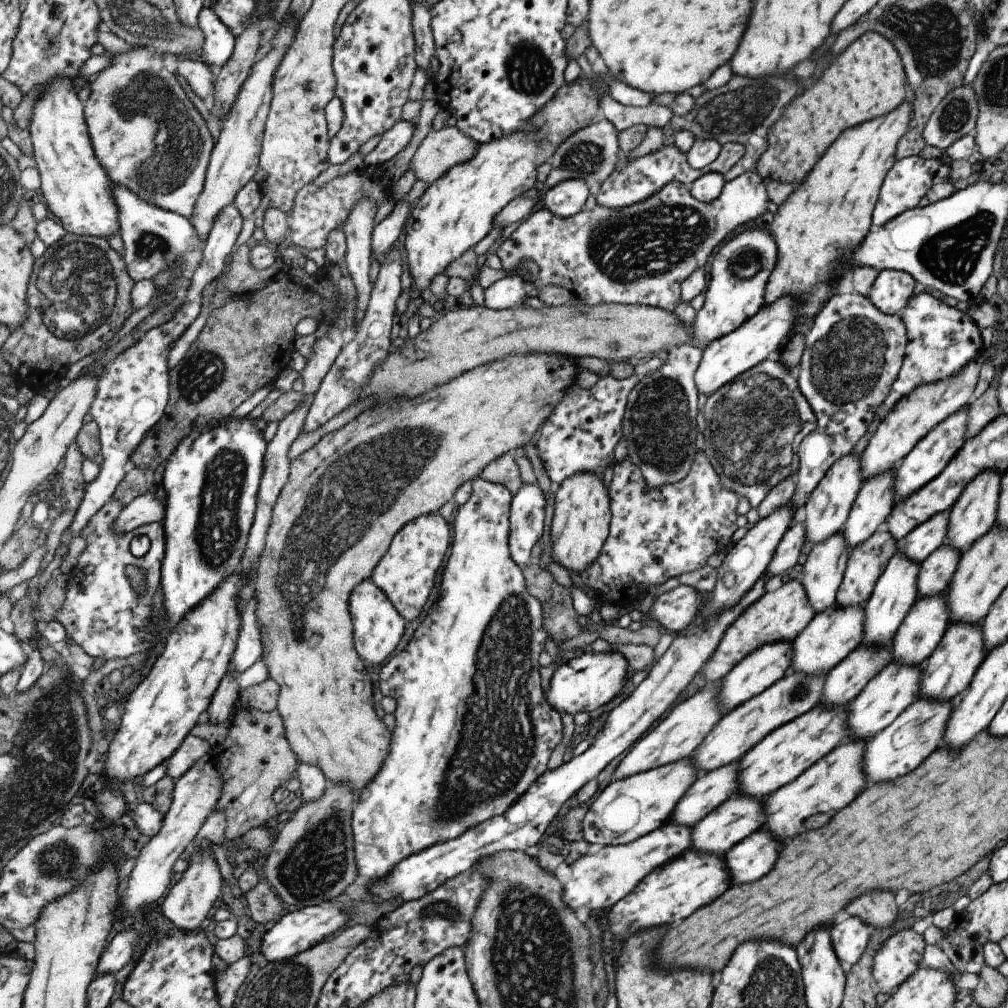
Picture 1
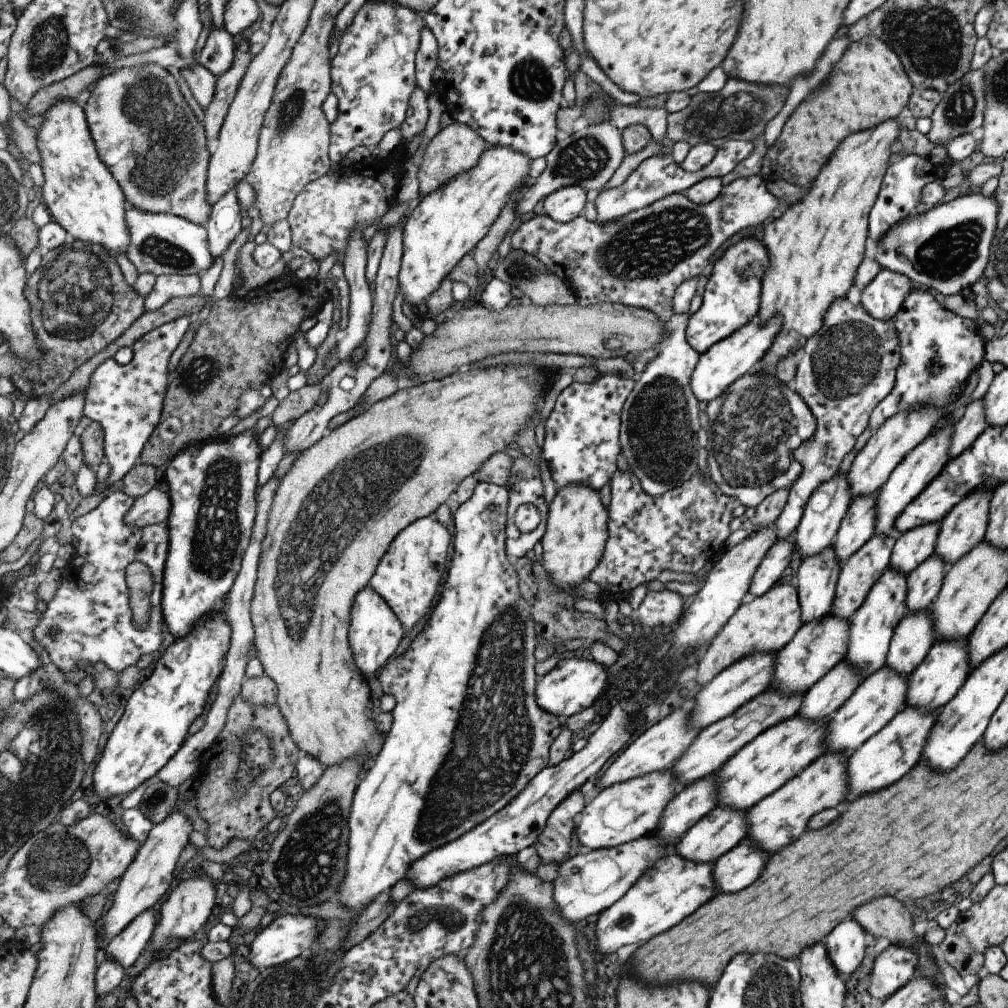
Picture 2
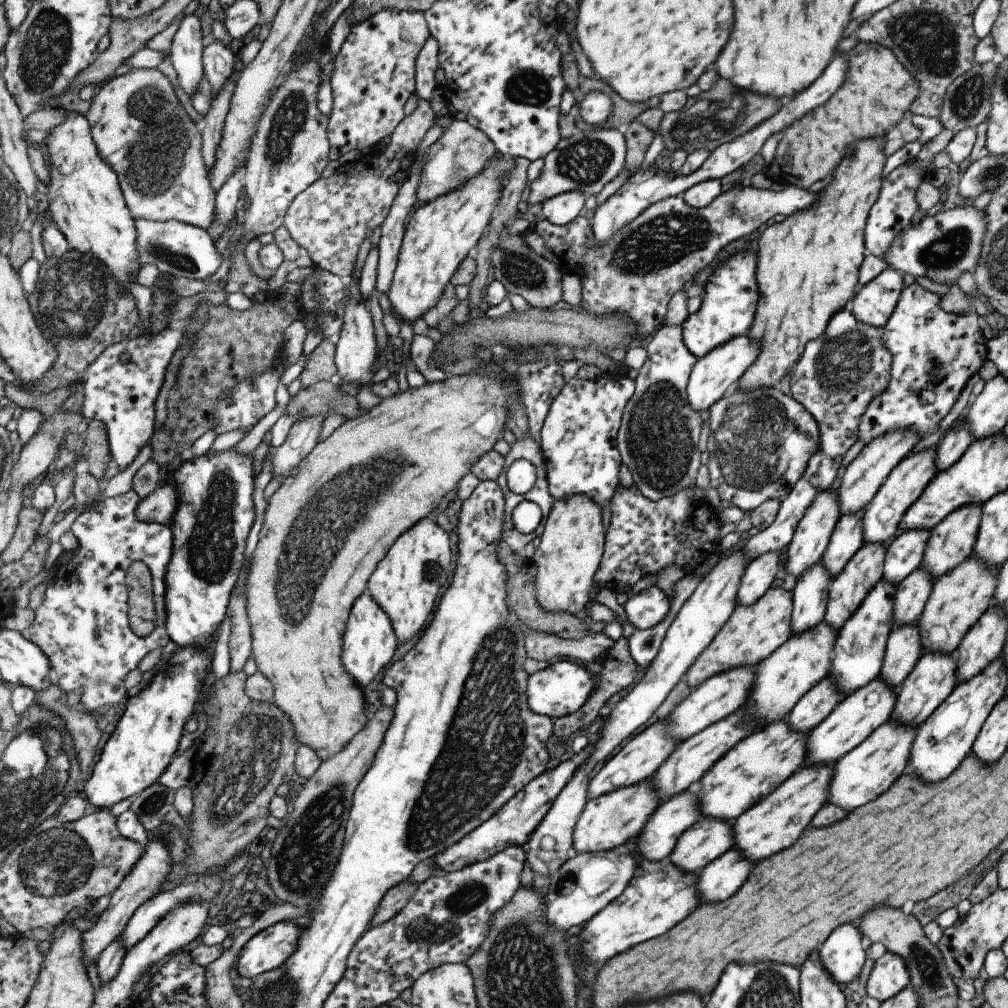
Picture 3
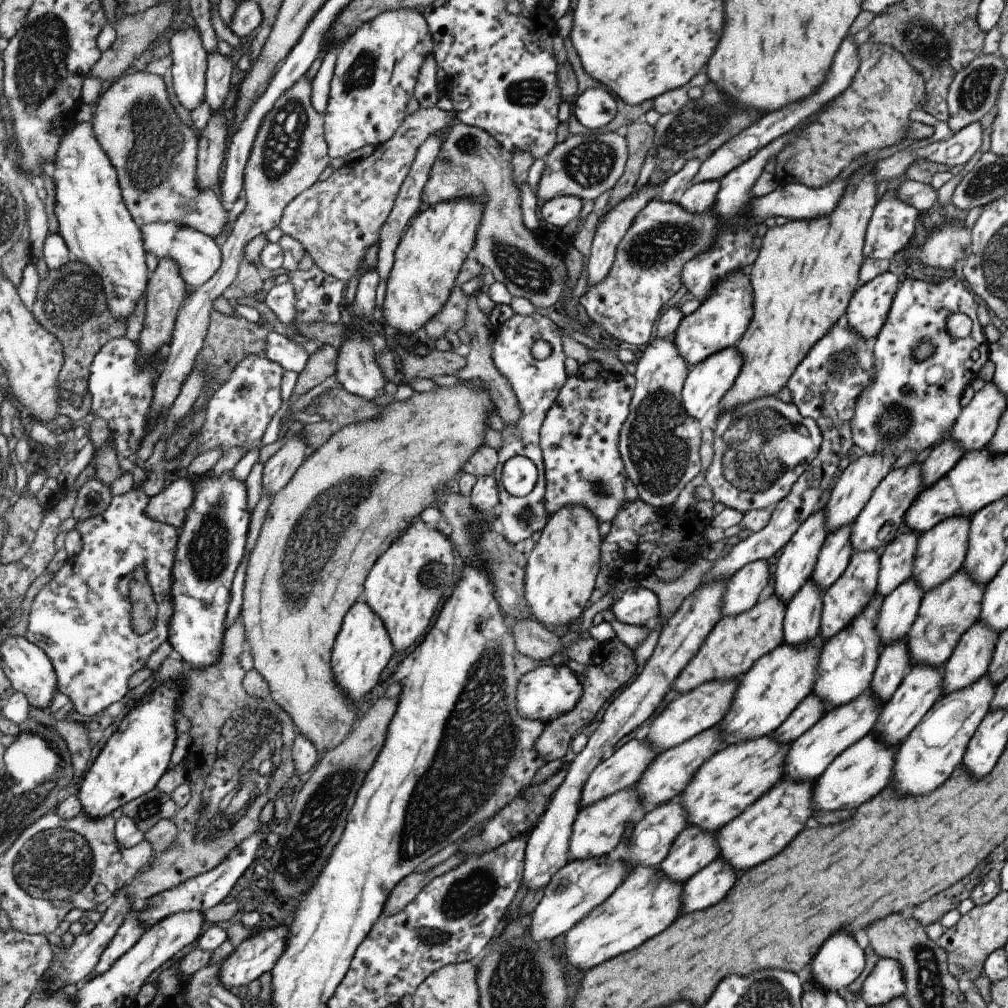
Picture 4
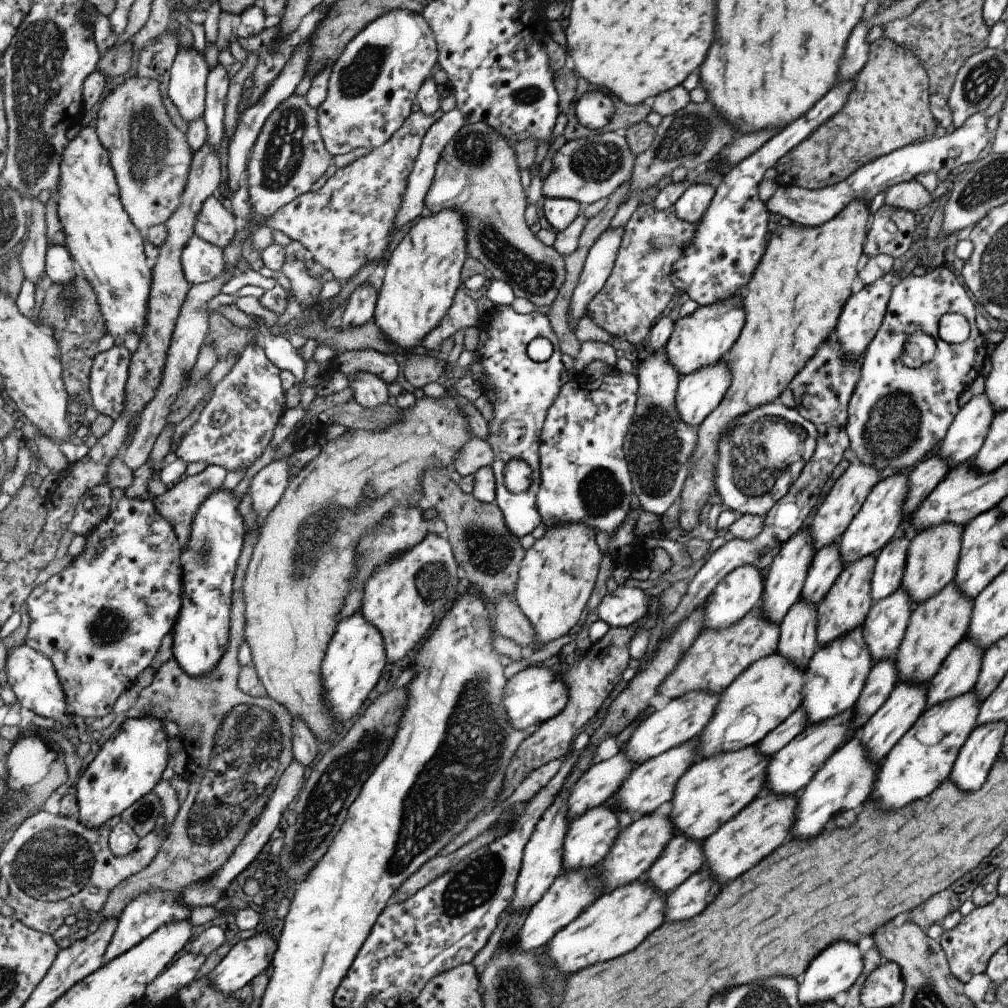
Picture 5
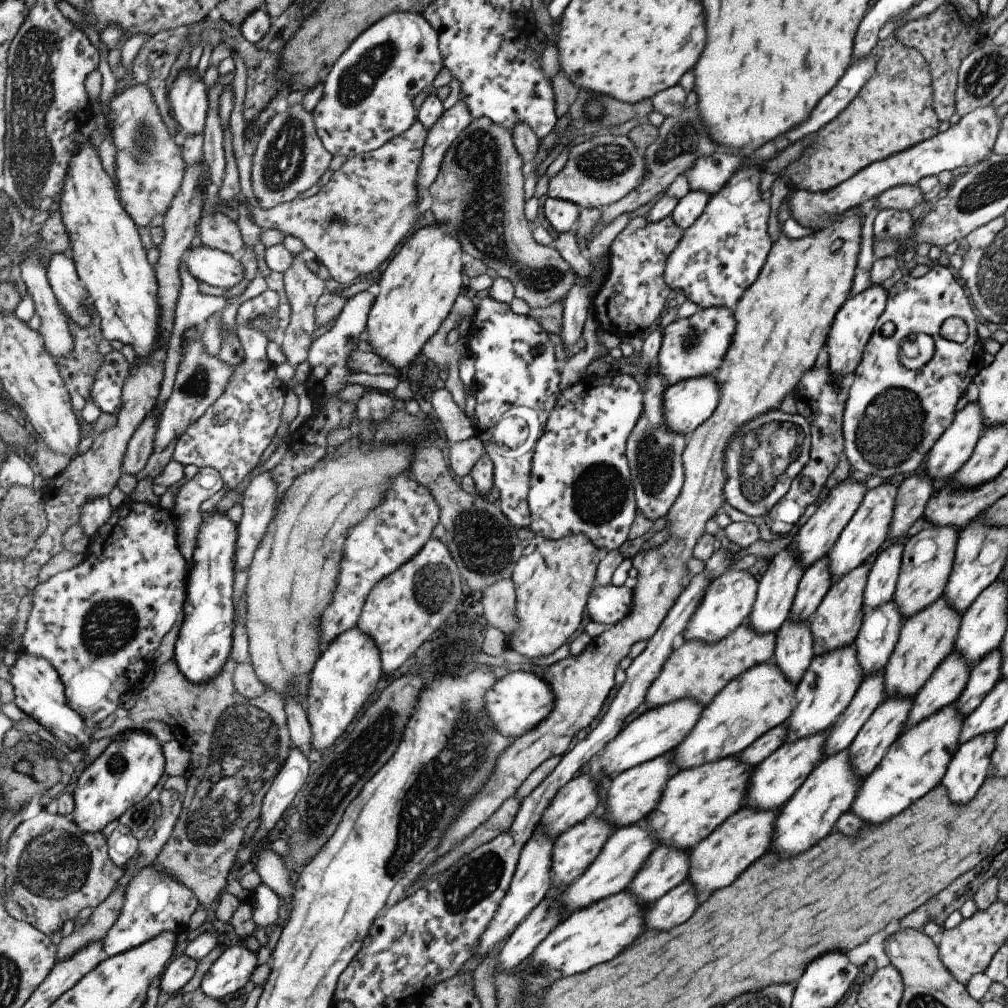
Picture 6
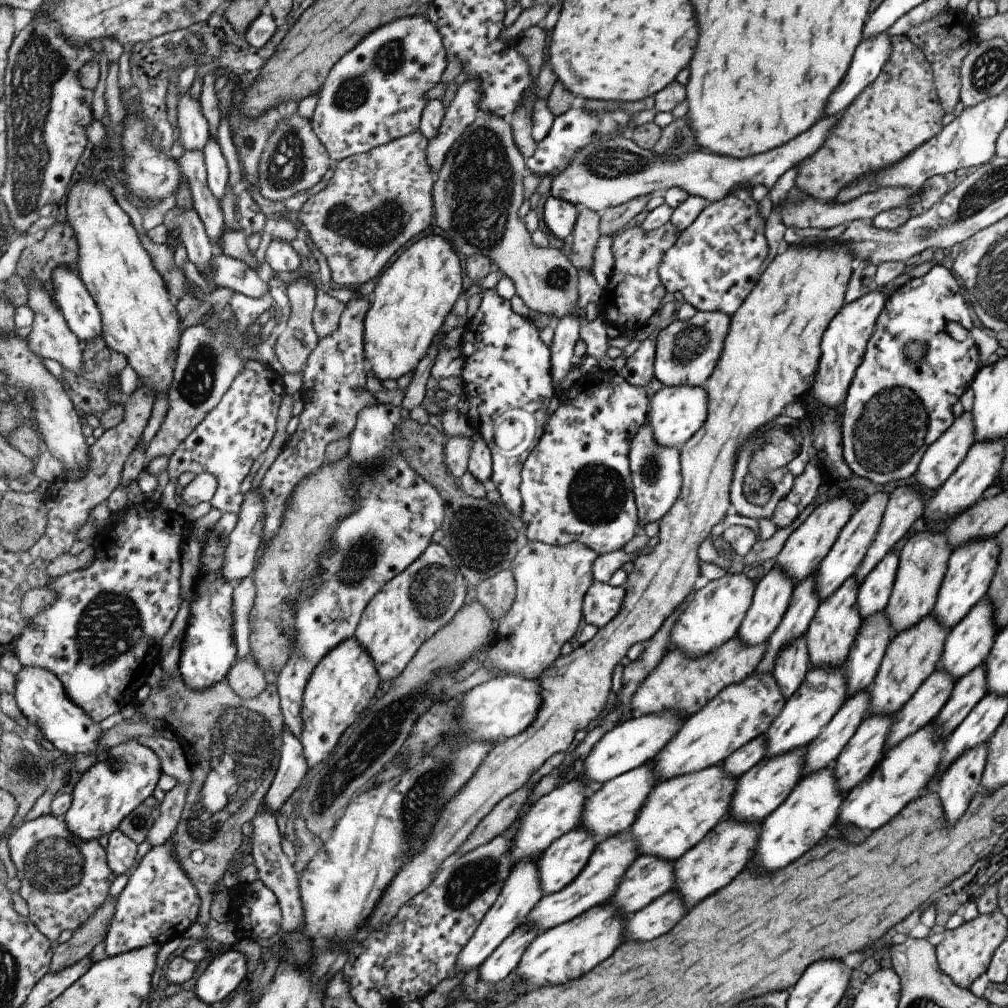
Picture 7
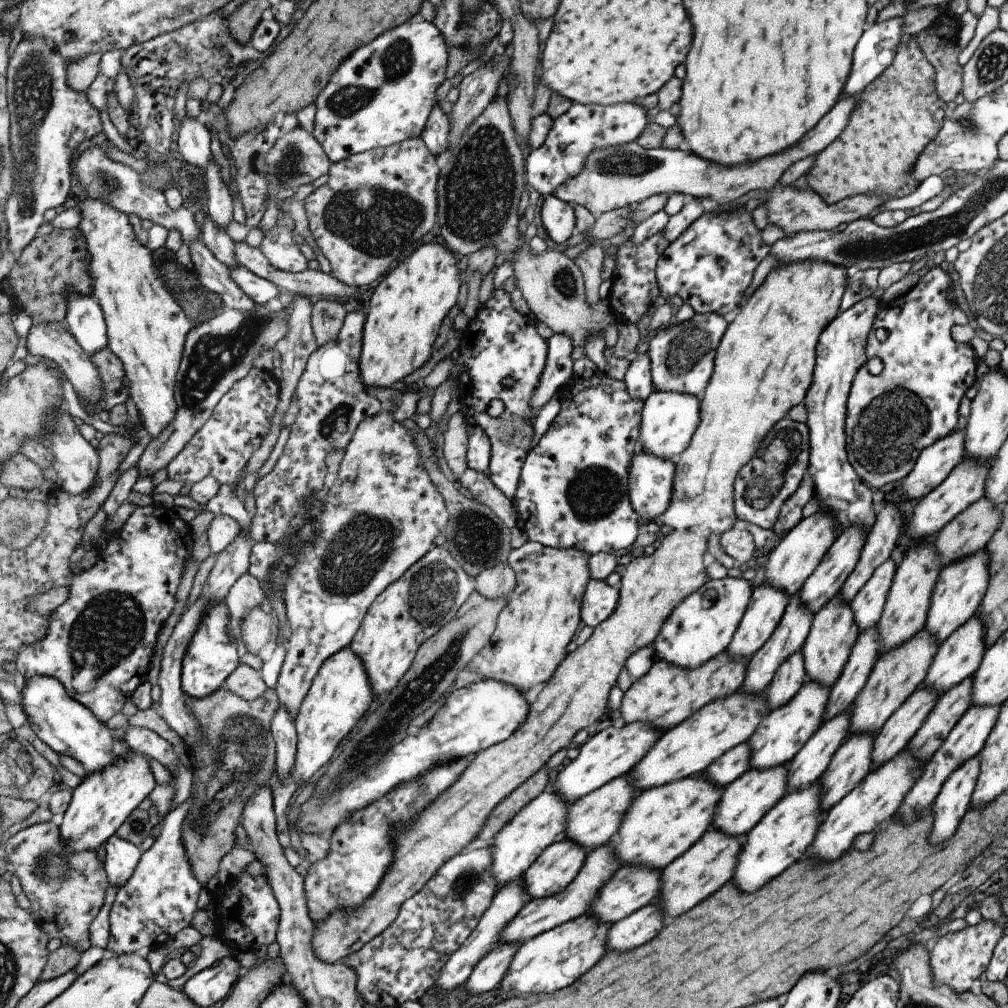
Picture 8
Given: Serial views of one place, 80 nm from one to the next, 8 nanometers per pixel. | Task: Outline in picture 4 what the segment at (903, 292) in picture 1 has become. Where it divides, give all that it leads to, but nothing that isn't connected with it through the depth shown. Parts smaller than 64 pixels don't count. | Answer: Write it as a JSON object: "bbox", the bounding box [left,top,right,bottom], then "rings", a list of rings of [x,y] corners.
{"bbox":[843,270,897,339],"rings":[[[888,270],[855,289],[843,318],[866,339],[876,336],[885,322],[895,291],[897,277]]]}

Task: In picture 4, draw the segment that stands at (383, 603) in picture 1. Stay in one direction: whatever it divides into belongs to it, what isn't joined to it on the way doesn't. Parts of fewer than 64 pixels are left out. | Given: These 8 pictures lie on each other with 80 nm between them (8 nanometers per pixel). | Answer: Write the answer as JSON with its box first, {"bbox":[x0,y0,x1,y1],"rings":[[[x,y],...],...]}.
{"bbox":[332,598,393,703],"rings":[[[361,598],[345,617],[344,626],[337,637],[332,654],[336,681],[344,688],[346,697],[352,703],[359,702],[367,692],[371,692],[377,686],[381,678],[381,670],[391,660],[391,656],[393,656],[393,647],[381,617],[367,601]]]}

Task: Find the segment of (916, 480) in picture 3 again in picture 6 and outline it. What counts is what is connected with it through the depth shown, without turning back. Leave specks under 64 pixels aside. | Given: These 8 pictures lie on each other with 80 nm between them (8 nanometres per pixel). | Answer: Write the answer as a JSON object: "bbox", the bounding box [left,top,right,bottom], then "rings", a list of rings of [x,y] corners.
{"bbox":[826,483,897,584],"rings":[[[881,483],[864,494],[857,510],[839,533],[831,550],[826,554],[832,584],[858,564],[865,562],[869,555],[877,553],[879,548],[888,543],[889,525],[897,489],[893,484]]]}

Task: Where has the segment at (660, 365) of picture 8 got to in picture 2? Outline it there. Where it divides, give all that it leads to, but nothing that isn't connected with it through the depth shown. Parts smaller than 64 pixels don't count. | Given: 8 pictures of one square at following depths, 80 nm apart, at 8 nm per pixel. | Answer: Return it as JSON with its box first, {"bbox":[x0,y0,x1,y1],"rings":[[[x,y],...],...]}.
{"bbox":[685,237,768,354],"rings":[[[746,237],[735,242],[717,258],[714,262],[710,275],[707,277],[702,303],[698,310],[690,314],[687,321],[685,340],[689,346],[699,354],[705,352],[712,344],[723,340],[749,320],[755,318],[760,303],[760,282],[765,269],[768,267],[768,250],[765,245],[757,239]]]}

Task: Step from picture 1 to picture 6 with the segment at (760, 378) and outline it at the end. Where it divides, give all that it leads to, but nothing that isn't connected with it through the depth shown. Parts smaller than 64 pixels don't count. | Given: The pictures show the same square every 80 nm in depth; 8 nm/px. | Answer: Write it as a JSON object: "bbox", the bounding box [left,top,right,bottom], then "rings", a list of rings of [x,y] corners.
{"bbox":[722,409,810,518],"rings":[[[771,409],[767,412],[762,412],[760,415],[753,417],[751,420],[748,420],[745,424],[737,427],[737,430],[733,433],[733,436],[728,440],[726,447],[724,448],[724,475],[725,482],[722,486],[722,493],[724,496],[724,502],[727,502],[729,506],[743,512],[745,516],[762,516],[766,518],[766,514],[769,512],[769,509],[788,491],[789,485],[793,480],[795,474],[801,473],[802,466],[808,461],[808,454],[810,451],[810,428],[807,420],[803,418],[798,412],[794,415],[781,412],[781,410]]]}

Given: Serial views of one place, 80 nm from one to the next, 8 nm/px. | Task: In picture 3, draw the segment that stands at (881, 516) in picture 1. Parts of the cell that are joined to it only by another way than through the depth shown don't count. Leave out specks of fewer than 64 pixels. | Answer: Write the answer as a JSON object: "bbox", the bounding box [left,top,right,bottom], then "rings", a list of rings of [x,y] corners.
{"bbox":[820,508,864,576],"rings":[[[864,508],[854,513],[841,515],[832,530],[829,542],[820,560],[827,572],[834,576],[841,572],[845,563],[864,543],[862,533],[862,516]]]}

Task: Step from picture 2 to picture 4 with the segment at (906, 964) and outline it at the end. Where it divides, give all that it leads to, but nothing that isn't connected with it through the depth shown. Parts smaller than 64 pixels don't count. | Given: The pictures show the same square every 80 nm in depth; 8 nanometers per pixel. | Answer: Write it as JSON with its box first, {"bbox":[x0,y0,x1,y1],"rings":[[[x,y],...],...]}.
{"bbox":[861,957,905,1007],"rings":[[[881,957],[863,981],[861,998],[871,1007],[884,1005],[903,995],[905,987],[899,962]]]}

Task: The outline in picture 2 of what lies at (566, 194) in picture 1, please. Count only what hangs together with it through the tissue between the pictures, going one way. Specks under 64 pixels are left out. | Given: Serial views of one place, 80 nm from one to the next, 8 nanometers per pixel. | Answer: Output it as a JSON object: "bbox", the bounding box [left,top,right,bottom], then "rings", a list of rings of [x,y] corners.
{"bbox":[543,185,585,223],"rings":[[[577,185],[559,187],[543,198],[545,215],[564,223],[581,214],[585,206],[585,191]]]}

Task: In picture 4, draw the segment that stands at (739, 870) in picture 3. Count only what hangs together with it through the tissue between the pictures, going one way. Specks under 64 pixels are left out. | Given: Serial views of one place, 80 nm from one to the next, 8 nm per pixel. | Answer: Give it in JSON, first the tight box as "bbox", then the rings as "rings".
{"bbox":[681,857,738,914],"rings":[[[721,857],[706,864],[684,882],[681,914],[703,910],[719,902],[731,890],[738,876]]]}

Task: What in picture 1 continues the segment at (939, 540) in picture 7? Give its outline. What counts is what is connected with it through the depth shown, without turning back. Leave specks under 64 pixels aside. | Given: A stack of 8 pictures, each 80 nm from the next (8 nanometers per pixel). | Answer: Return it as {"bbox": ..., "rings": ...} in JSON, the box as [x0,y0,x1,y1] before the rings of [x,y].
{"bbox":[945,471,1002,554],"rings":[[[997,471],[979,472],[965,484],[957,500],[948,510],[949,516],[945,543],[956,548],[960,554],[967,550],[973,542],[980,539],[995,524],[1001,477],[1002,475]]]}

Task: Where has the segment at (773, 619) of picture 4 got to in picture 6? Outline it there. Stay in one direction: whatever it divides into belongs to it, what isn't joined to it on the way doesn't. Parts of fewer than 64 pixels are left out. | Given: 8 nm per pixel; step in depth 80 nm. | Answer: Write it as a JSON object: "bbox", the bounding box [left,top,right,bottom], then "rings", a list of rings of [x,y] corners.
{"bbox":[644,622,776,707],"rings":[[[747,622],[739,624],[727,636],[714,643],[704,643],[697,639],[685,640],[665,659],[659,674],[646,688],[644,702],[660,707],[677,699],[692,698],[705,706],[729,681],[744,670],[754,664],[771,661],[775,643],[776,633],[756,633]]]}

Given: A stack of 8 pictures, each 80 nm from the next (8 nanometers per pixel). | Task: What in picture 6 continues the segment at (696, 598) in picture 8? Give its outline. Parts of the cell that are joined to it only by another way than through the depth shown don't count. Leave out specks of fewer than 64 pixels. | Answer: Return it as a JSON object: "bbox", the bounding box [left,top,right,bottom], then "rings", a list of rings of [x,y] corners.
{"bbox":[682,569,758,643],"rings":[[[747,569],[722,572],[705,589],[702,601],[683,629],[682,638],[714,643],[727,636],[739,624],[746,622],[756,597],[757,585],[758,582],[753,579],[753,575]]]}

